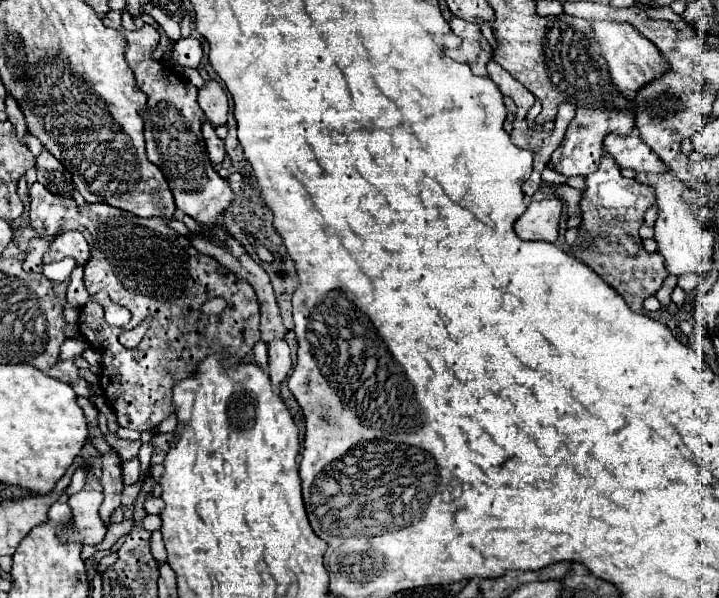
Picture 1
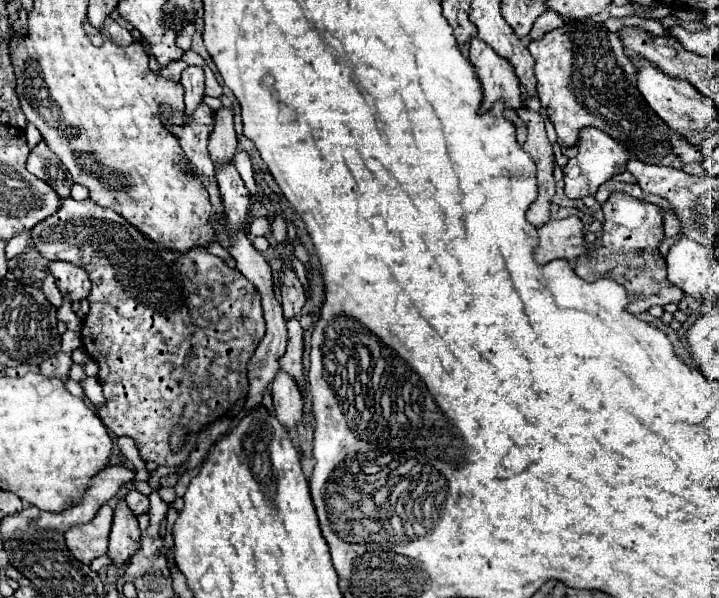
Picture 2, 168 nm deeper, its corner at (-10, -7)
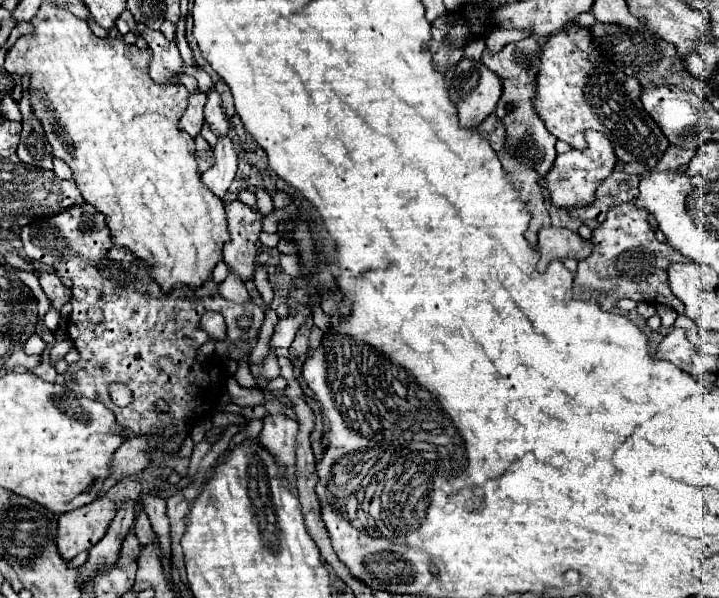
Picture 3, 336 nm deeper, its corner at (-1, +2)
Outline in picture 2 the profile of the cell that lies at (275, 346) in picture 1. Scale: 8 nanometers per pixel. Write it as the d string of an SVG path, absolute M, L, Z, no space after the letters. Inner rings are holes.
M278 372L272 382L274 414L286 430L296 428L302 422L302 396L294 378L286 372Z

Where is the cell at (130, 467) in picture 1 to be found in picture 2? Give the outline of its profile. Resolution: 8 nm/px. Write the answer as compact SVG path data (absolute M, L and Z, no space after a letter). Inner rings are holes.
M132 490L132 492L128 492L128 496L126 496L126 504L128 504L128 508L130 508L130 512L132 512L134 516L148 514L148 510L150 510L148 498L146 498L144 494L140 494L138 490Z

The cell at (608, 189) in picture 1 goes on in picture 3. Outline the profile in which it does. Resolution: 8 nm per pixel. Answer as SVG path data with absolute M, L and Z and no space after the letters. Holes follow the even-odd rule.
M627 201L621 205L613 205L607 211L607 219L593 231L591 243L593 253L587 259L581 259L575 273L575 295L583 291L597 289L601 293L599 303L603 309L611 311L619 299L629 297L635 301L661 303L683 313L684 304L673 295L667 283L667 267L671 261L683 261L683 255L675 251L669 243L659 243L653 235L653 229L647 221L649 211L635 205L635 201Z

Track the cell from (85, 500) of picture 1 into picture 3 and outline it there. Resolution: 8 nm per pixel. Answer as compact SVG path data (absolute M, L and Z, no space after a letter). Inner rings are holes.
M99 497L85 507L59 515L57 547L63 559L71 561L81 551L89 551L103 539L111 519L115 517L115 503L107 497Z

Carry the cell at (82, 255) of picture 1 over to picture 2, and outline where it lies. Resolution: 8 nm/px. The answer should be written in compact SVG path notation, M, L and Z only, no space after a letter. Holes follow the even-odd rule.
M50 262L48 270L54 276L56 286L60 288L60 294L68 296L70 302L80 302L88 296L90 280L84 270L76 268L74 264L64 264L64 262Z

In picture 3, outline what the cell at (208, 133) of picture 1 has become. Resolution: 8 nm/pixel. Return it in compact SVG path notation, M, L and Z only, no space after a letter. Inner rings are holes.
M237 197L225 205L231 239L223 247L223 261L241 275L243 281L253 277L255 265L255 241L261 233L261 213L251 211Z

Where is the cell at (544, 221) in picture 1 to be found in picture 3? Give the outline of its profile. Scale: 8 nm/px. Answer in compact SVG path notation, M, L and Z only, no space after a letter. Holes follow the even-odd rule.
M543 227L539 231L539 263L537 271L545 271L551 259L565 259L565 257L575 257L575 259L585 259L593 245L585 239L579 237L579 233L573 233L567 227Z

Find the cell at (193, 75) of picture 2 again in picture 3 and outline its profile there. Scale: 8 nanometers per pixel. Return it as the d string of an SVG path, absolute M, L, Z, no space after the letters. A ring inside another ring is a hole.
M195 91L195 93L189 93L189 105L179 121L179 127L183 131L187 131L191 137L199 135L201 131L201 125L203 125L203 105L205 105L205 99L207 95L203 91Z

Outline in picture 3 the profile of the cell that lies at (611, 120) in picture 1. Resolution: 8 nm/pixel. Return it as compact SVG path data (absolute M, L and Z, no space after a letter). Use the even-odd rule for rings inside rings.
M587 131L587 147L585 149L571 149L563 155L557 155L551 171L545 177L545 185L551 193L551 201L557 207L575 207L575 205L589 205L595 199L595 189L599 183L615 169L617 155L613 151L613 145L603 137L603 133Z

